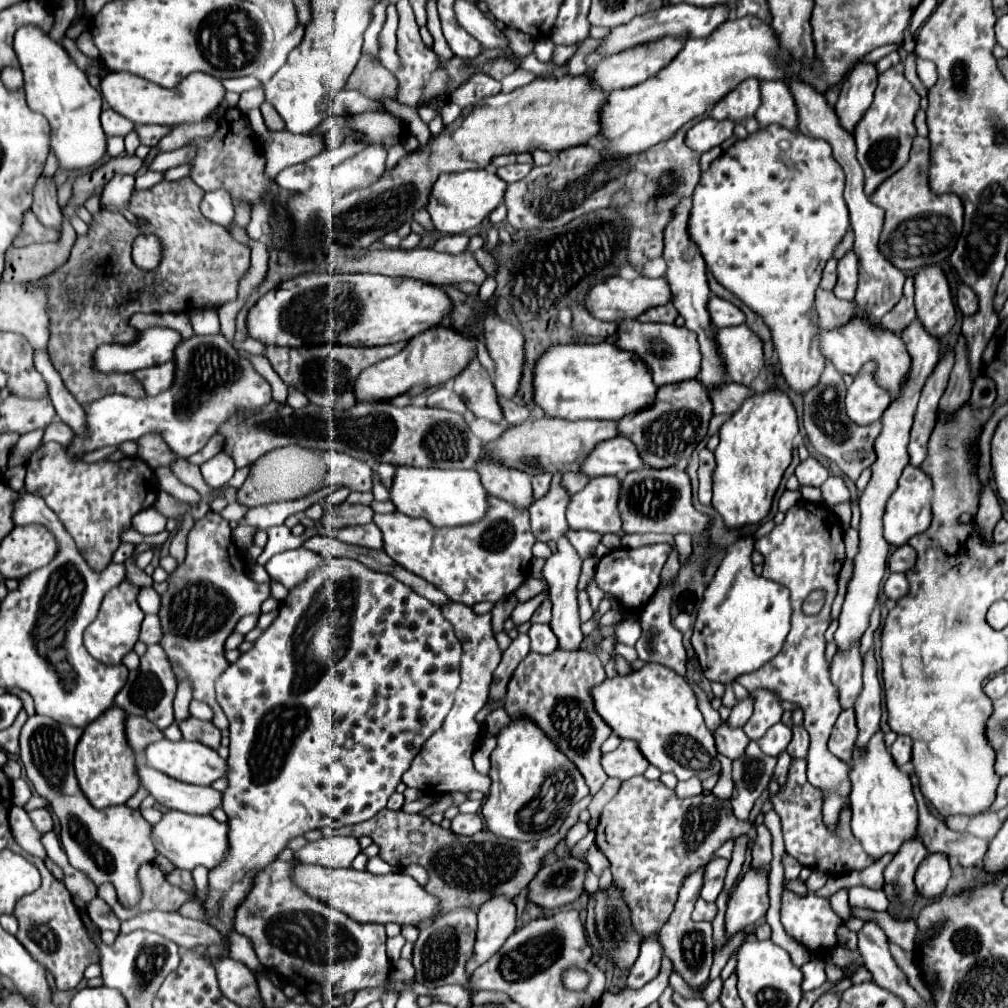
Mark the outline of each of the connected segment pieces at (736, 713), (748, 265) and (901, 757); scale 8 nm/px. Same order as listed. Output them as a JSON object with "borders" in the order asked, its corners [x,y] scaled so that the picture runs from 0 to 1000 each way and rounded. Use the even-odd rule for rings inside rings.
{"borders":[[[[743,690],[743,692],[739,692],[739,694],[735,694],[729,702],[727,702],[727,706],[725,706],[725,710],[723,710],[723,718],[729,718],[729,720],[737,720],[743,712],[745,712],[745,706],[747,706],[747,692]]],[[[765,123],[731,139],[707,159],[703,167],[695,171],[693,183],[688,188],[688,204],[682,224],[684,236],[693,244],[709,278],[757,315],[765,327],[775,369],[781,381],[791,389],[807,385],[818,365],[818,353],[813,347],[809,288],[813,286],[820,258],[826,256],[830,242],[842,228],[842,208],[836,198],[836,187],[838,171],[826,157],[824,145],[818,139],[809,139],[797,135],[793,129]],[[775,139],[783,141],[781,149],[773,147]]],[[[890,730],[890,734],[882,742],[890,760],[896,760],[896,758],[900,758],[904,754],[904,738],[906,736],[904,736],[902,730]]]]}

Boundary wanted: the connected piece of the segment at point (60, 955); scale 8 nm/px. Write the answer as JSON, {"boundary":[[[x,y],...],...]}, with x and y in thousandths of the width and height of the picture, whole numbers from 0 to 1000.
{"boundary":[[[43,853],[38,855],[43,873],[41,881],[37,881],[37,885],[29,889],[23,889],[15,901],[15,909],[19,911],[17,933],[25,938],[25,942],[31,946],[33,952],[37,952],[53,966],[57,982],[70,982],[82,972],[84,960],[92,954],[98,954],[98,940],[86,929],[78,903],[72,897],[64,877],[45,861]]]}

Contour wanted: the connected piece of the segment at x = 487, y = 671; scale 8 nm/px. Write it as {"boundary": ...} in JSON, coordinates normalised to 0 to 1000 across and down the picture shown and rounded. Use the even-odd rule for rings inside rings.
{"boundary":[[[451,597],[439,599],[438,607],[439,607],[439,613],[449,619],[449,625],[459,641],[457,663],[455,663],[457,679],[451,687],[449,702],[445,704],[439,720],[420,738],[418,746],[412,750],[406,764],[400,768],[400,776],[406,782],[414,782],[422,788],[469,786],[469,784],[477,784],[479,788],[485,788],[487,772],[471,764],[467,750],[473,742],[473,728],[475,728],[475,736],[479,734],[479,724],[477,724],[477,718],[471,714],[471,710],[485,692],[485,681],[487,681],[489,665],[493,663],[497,655],[497,645],[487,625],[487,609],[475,611],[467,603],[459,599],[451,599]]]}

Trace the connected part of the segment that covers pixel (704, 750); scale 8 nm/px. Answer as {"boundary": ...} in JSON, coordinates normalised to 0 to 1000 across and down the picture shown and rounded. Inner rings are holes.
{"boundary":[[[642,659],[622,671],[612,669],[590,681],[588,692],[590,704],[602,714],[608,726],[616,732],[632,734],[640,752],[656,766],[666,766],[672,774],[699,774],[707,768],[715,768],[709,734],[691,702],[689,688],[678,679],[678,673],[664,663]]]}

